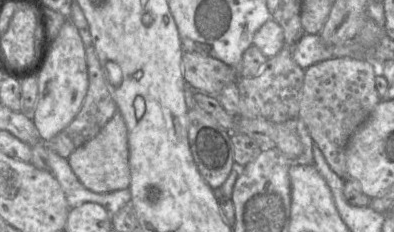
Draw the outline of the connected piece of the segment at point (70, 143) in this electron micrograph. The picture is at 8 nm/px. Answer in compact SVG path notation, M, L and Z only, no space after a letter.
M93 45L85 49L88 70L88 90L81 109L72 122L56 136L46 143L46 148L54 151L63 159L67 159L72 152L98 135L107 122L118 112L103 78L103 72Z

